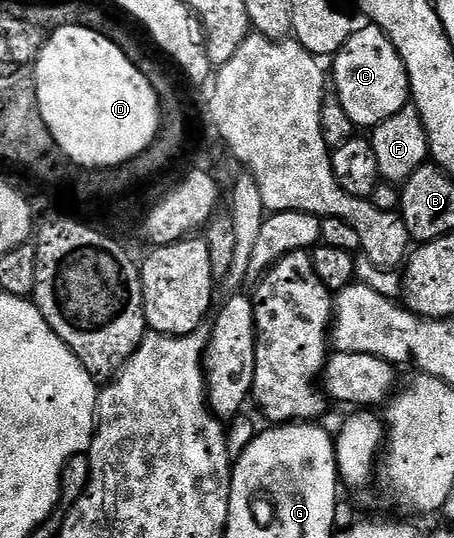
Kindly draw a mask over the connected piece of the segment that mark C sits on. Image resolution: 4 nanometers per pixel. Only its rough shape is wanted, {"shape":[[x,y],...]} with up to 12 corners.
{"shape":[[366,22],[332,57],[332,88],[355,129],[408,107],[408,70]]}

